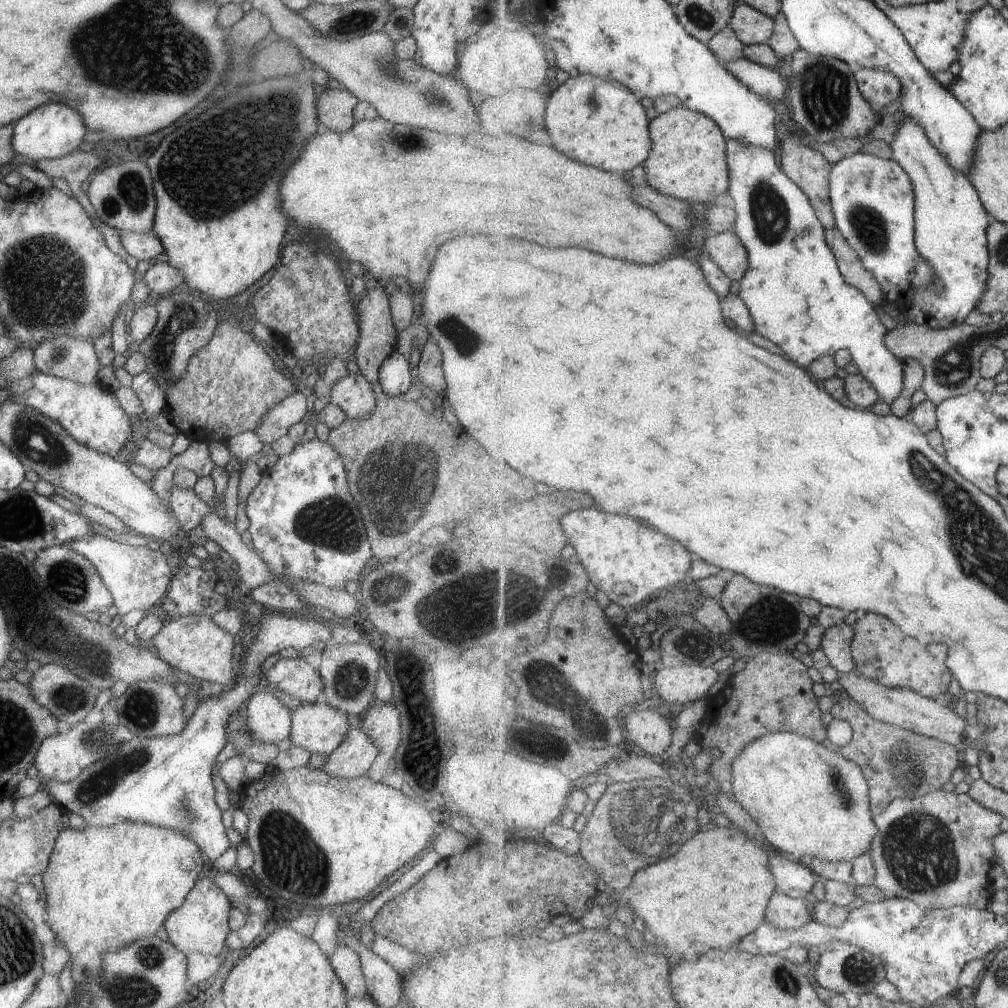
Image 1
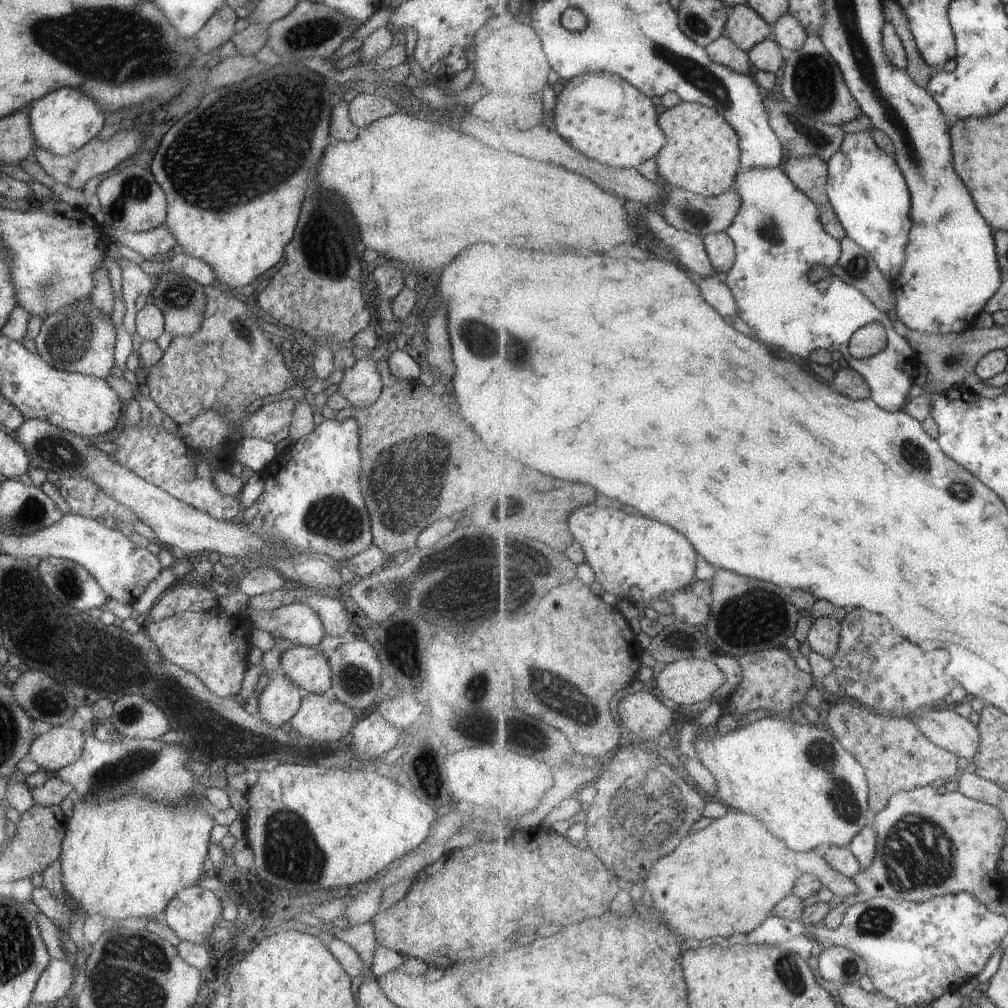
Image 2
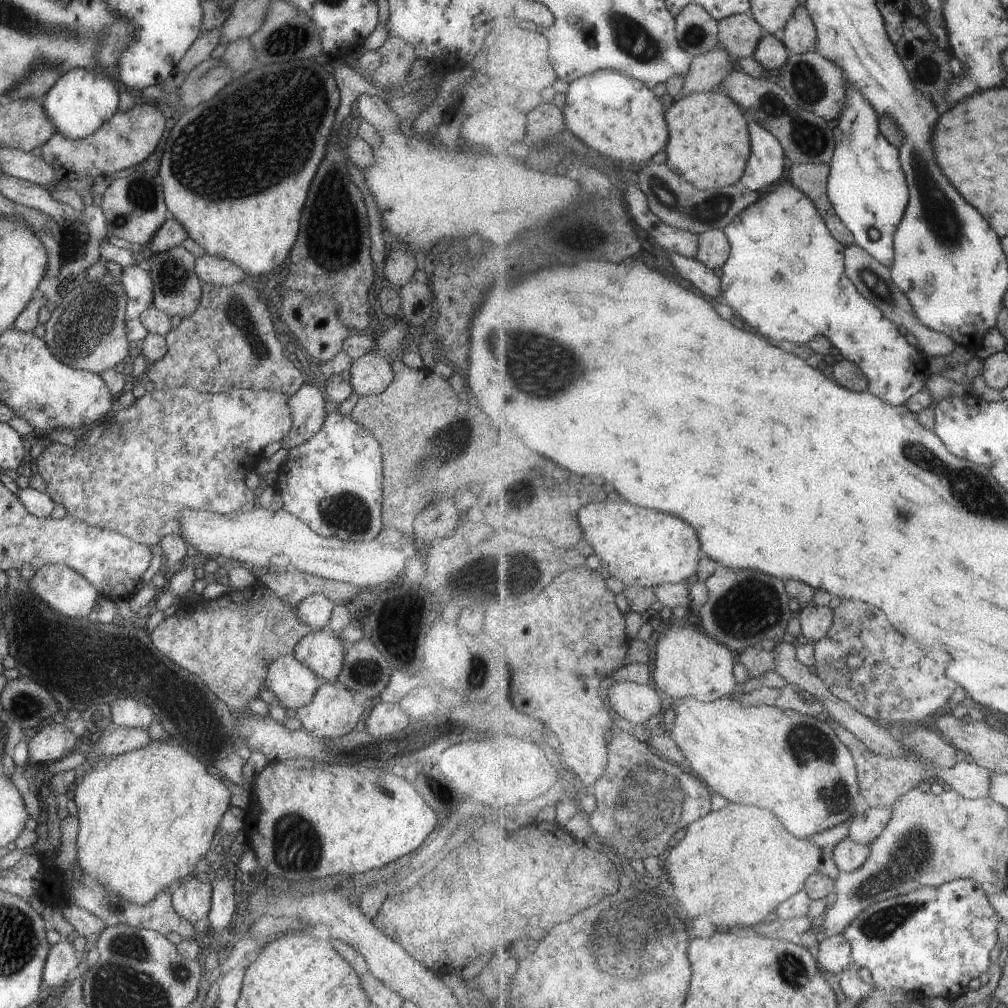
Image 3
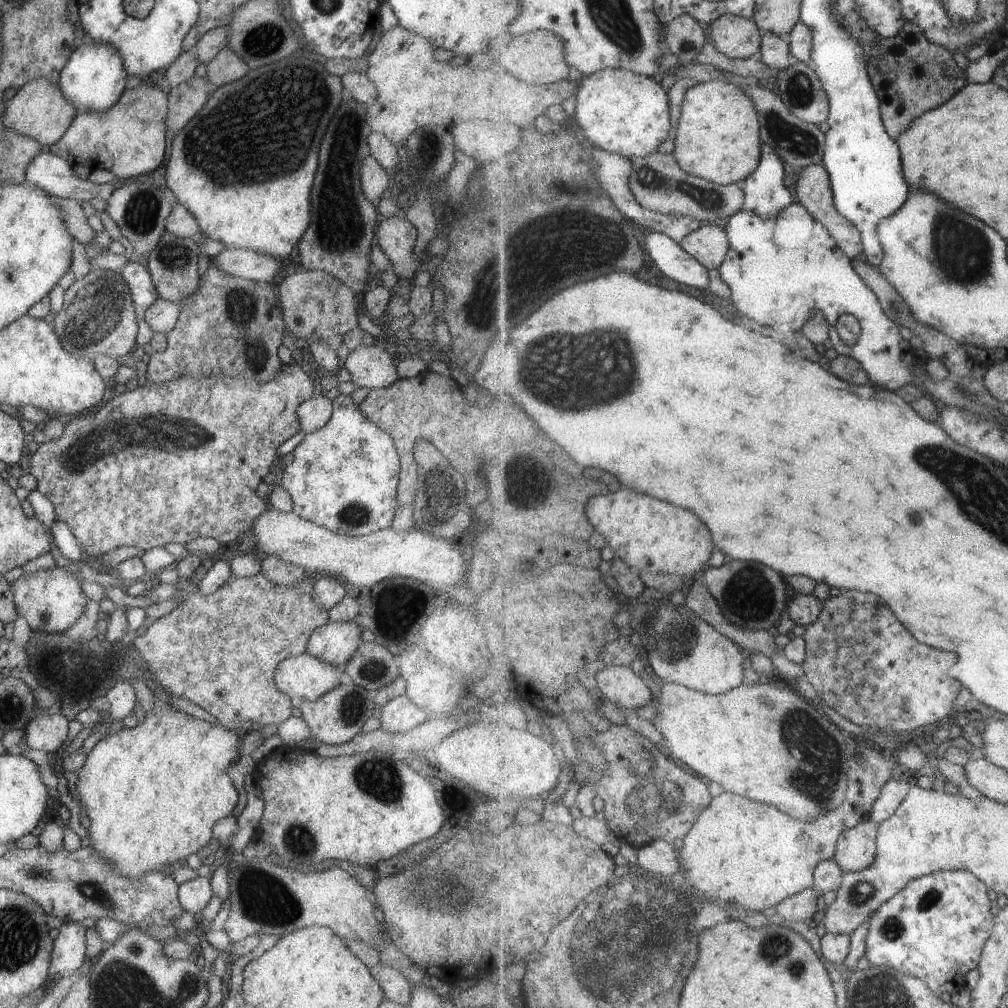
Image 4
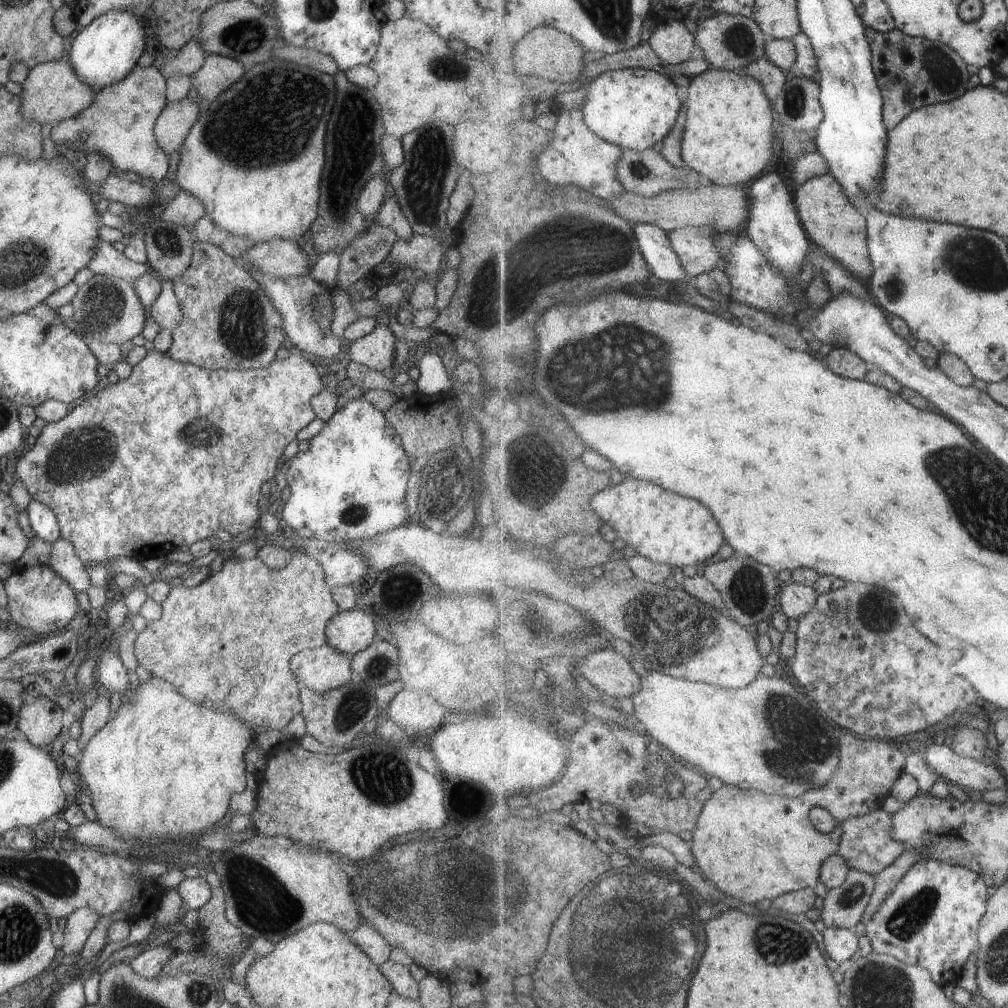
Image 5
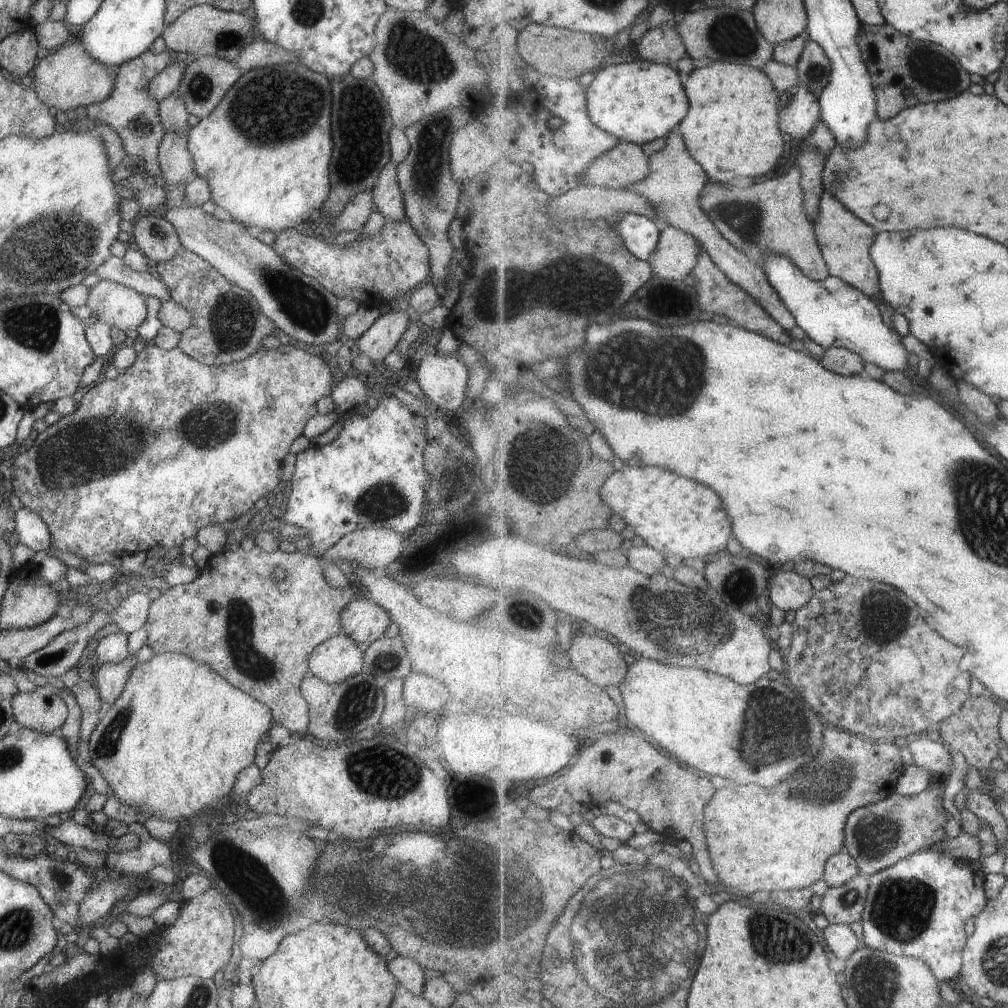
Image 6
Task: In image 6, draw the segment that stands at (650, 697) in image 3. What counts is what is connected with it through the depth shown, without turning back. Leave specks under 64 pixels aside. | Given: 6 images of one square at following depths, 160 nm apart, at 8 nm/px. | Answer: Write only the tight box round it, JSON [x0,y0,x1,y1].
[566,632,630,690]

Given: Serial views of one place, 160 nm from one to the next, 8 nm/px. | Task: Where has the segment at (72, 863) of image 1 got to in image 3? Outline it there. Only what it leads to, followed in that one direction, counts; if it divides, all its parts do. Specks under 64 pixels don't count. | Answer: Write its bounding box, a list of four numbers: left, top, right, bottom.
[73,736,231,906]

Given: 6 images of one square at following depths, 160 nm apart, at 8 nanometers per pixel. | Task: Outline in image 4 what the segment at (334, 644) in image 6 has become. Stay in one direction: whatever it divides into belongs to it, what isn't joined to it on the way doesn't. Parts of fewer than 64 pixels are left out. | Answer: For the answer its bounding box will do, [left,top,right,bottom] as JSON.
[273,652,342,701]

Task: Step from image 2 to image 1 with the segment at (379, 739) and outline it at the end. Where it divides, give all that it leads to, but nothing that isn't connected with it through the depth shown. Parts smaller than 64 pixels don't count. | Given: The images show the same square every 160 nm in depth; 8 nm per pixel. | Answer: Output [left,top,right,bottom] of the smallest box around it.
[323,730,378,779]

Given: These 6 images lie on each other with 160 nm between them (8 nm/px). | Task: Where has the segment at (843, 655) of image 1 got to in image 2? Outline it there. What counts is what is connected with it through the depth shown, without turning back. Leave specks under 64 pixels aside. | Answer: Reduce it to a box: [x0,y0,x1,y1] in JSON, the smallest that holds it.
[807,617,842,659]

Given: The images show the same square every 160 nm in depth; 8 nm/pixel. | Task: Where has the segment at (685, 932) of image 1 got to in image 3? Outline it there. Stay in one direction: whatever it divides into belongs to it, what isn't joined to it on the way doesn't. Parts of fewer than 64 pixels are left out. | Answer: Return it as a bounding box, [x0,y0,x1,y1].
[663,800,865,930]

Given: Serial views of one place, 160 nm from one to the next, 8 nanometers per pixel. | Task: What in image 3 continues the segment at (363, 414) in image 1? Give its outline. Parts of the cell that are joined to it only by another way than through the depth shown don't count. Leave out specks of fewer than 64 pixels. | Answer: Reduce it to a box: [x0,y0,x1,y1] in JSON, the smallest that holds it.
[349,351,392,396]

